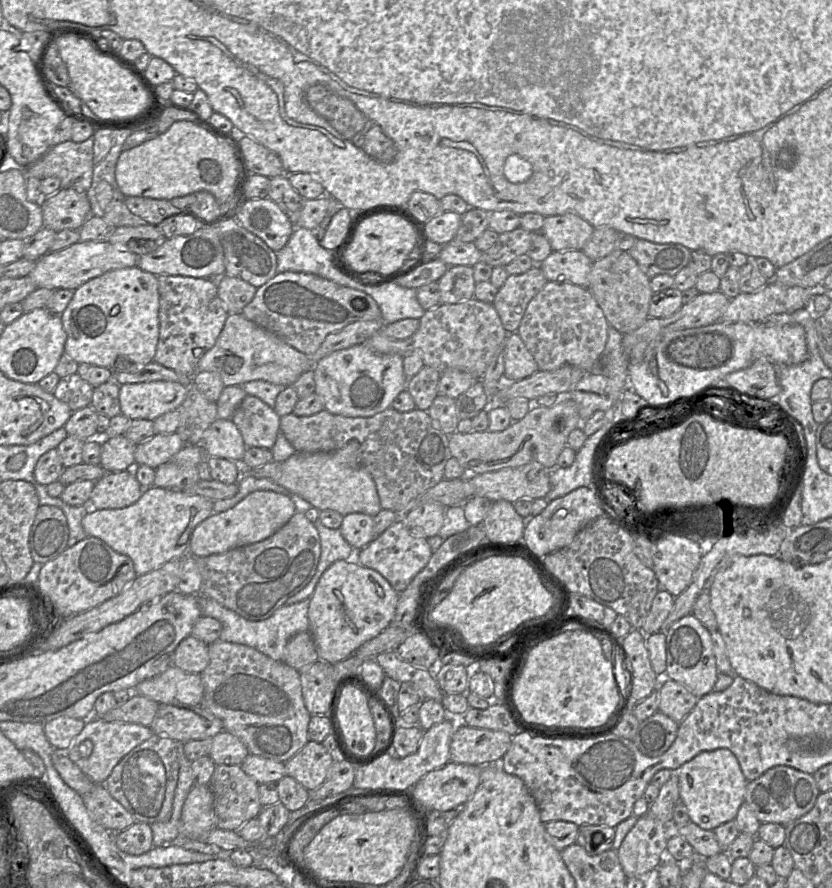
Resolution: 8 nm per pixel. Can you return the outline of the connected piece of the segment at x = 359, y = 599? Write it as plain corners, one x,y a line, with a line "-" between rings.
338,560
320,577
309,598
309,631
319,660
336,664
386,629
394,618
399,593
377,571
351,560

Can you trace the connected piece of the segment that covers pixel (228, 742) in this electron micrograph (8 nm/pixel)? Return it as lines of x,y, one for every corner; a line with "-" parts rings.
225,730
216,734
211,741
209,756
216,765
241,765
249,754
243,742

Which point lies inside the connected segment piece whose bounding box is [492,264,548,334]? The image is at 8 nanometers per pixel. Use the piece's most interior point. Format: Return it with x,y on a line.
512,299

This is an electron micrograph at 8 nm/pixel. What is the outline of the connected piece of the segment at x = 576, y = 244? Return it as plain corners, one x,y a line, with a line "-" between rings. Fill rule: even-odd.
564,213
544,218
542,234
548,239
552,251
581,250
594,231
594,227
576,213

